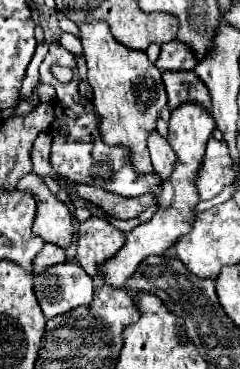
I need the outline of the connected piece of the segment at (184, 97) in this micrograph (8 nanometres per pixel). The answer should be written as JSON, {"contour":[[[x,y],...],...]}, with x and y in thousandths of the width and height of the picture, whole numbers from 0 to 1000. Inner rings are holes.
{"contour":[[[675,198],[692,247],[700,247],[700,290],[733,295],[750,279],[808,274],[867,295],[867,241],[817,209],[817,198]]]}

